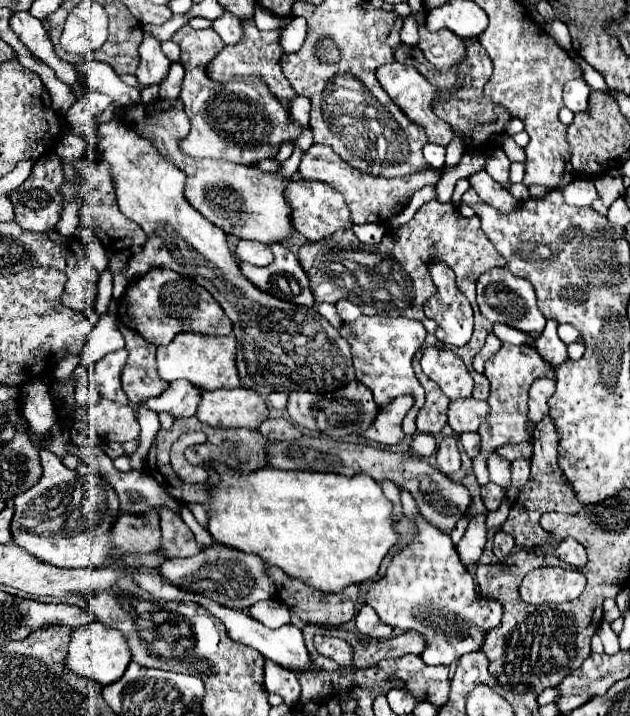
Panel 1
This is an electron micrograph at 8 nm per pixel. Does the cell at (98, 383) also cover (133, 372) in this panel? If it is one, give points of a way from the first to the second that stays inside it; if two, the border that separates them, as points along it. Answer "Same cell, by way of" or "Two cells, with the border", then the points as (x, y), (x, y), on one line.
Two cells, with the border (125, 348), (128, 350), (129, 355), (126, 366), (121, 374), (121, 384), (129, 404)

